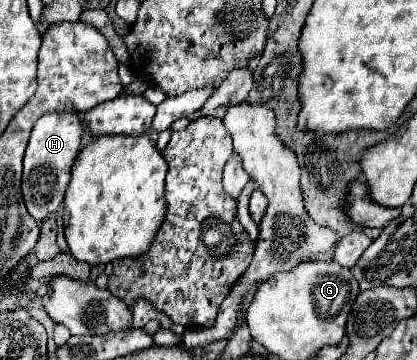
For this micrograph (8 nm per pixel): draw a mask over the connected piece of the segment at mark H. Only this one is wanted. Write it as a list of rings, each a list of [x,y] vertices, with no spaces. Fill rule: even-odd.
[[[48,112],[42,116],[34,128],[24,156],[24,174],[22,174],[22,194],[28,214],[42,222],[48,214],[56,212],[64,200],[66,186],[70,182],[72,164],[80,150],[82,124],[72,112]]]

